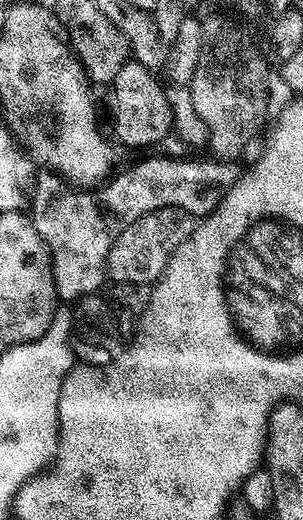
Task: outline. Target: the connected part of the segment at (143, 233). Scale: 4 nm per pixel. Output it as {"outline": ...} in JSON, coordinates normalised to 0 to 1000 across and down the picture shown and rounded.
{"outline":[[[584,396],[521,400],[508,408],[472,412],[465,419],[442,423],[442,431],[416,437],[376,462],[356,494],[353,533],[383,546],[403,542],[512,544],[515,537],[541,525],[568,487],[617,458],[630,458],[637,440],[637,413],[594,404]]]}

